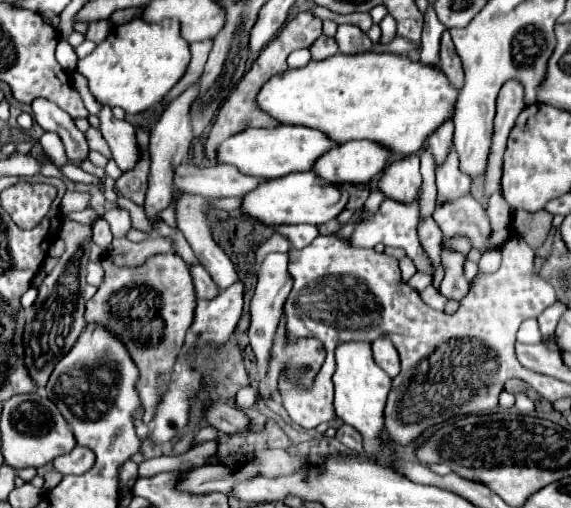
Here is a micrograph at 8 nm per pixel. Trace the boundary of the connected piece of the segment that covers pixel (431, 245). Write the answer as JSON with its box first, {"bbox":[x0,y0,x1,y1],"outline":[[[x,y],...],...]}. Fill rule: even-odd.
{"bbox":[417,217,445,289],"outline":[[[423,217],[419,221],[419,225],[417,225],[417,235],[419,235],[421,247],[425,249],[429,261],[433,265],[433,281],[431,281],[431,285],[435,289],[439,289],[439,285],[443,281],[443,275],[445,275],[445,269],[443,269],[443,263],[441,263],[441,241],[443,241],[443,233],[437,227],[437,223],[433,223],[431,217]]]}

